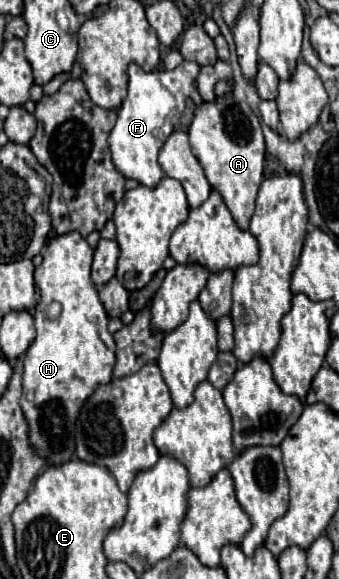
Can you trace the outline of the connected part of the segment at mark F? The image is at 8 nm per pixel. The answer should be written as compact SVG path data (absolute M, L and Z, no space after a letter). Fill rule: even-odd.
M183 61L173 71L159 69L151 73L143 71L135 63L129 65L129 95L119 107L117 123L109 135L113 165L125 179L135 179L139 185L151 189L163 179L163 169L159 169L157 155L179 123L199 69L201 67L195 61Z

